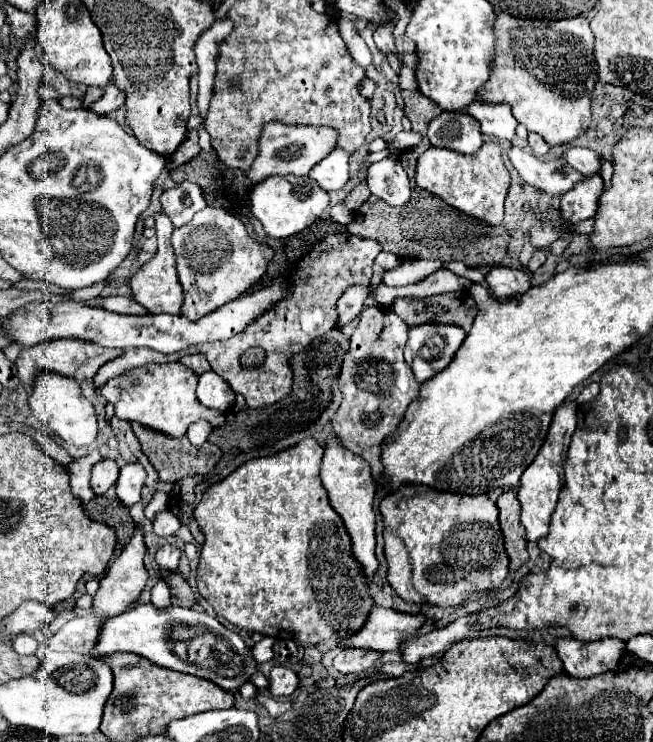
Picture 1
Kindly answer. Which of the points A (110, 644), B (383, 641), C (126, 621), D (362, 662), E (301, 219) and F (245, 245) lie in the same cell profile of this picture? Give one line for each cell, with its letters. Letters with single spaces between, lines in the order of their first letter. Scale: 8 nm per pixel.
A C
B
D
E
F

